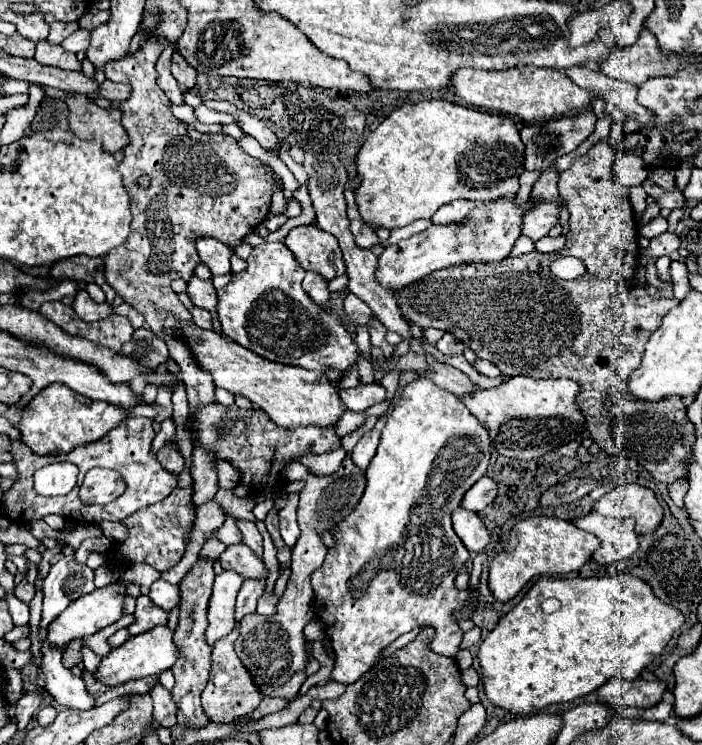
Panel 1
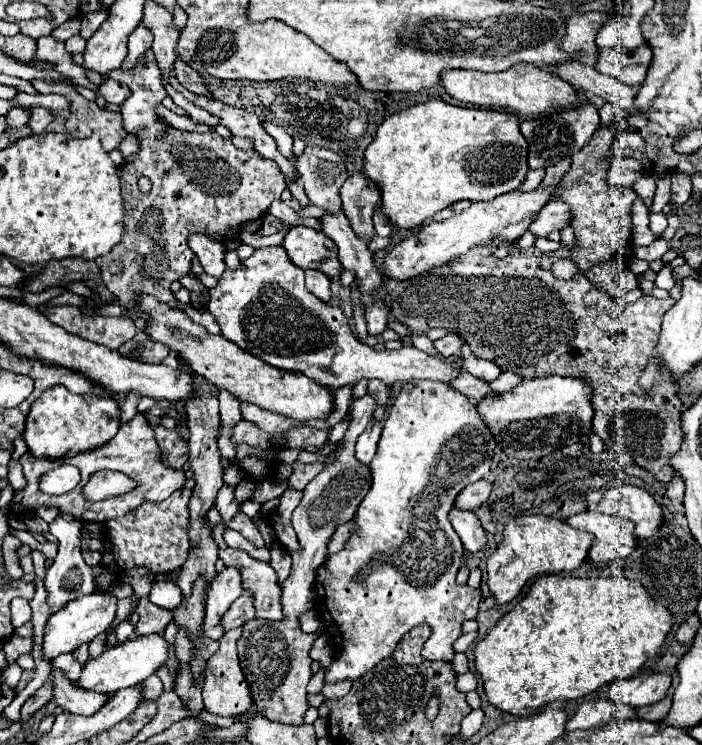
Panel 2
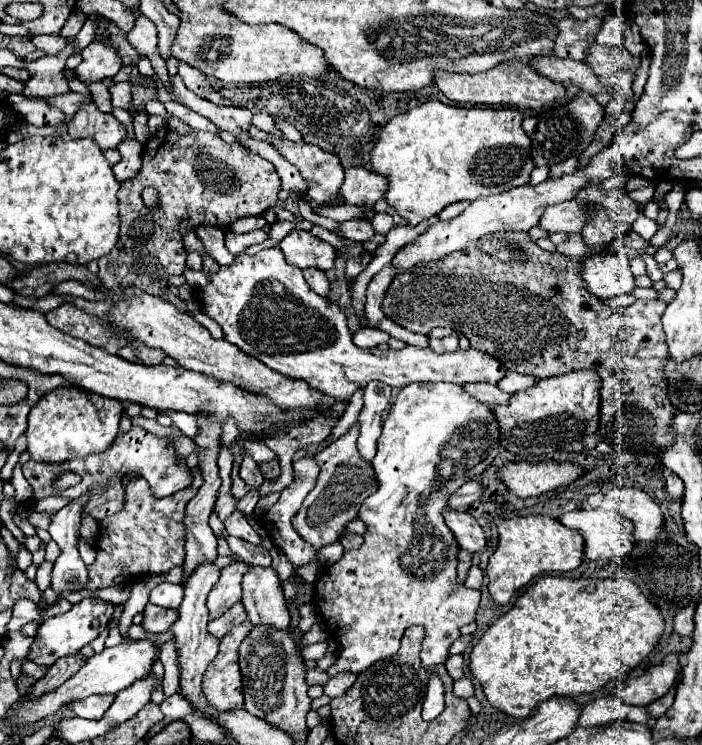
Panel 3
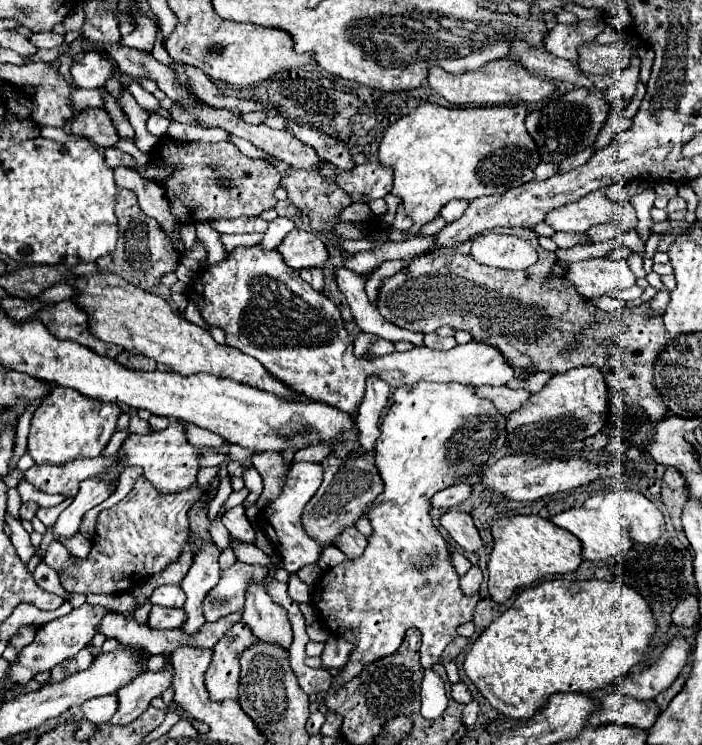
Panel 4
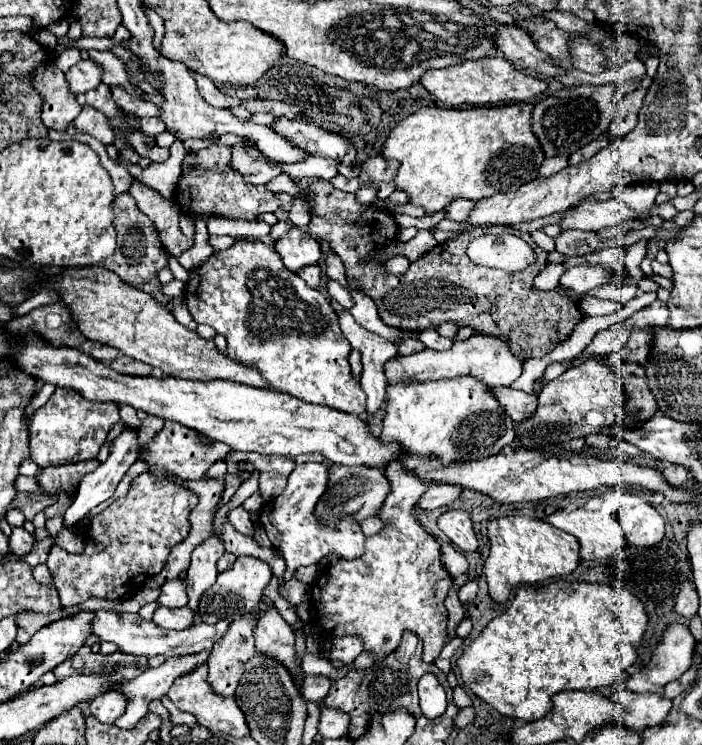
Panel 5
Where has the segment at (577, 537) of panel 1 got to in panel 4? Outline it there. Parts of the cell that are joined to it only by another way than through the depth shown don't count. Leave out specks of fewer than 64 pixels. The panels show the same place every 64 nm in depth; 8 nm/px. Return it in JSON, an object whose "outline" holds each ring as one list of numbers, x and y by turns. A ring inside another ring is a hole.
{"outline":[[512,516,494,520,492,534,494,550,488,558,488,592,498,604,504,604,516,588,530,586,550,574,574,572,582,562,582,544,578,536,558,528,542,516]]}

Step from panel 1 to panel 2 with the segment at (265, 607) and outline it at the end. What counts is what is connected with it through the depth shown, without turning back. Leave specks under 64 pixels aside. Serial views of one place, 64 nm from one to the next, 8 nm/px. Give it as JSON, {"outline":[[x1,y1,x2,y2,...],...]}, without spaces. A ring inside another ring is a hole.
{"outline":[[227,547,224,552,219,552,219,558,224,560,226,566,240,568,244,586,254,592,254,604,256,604,256,616,268,618,268,620,280,620,282,608,280,608,280,586,274,568,268,562,252,558,248,552,240,548]]}

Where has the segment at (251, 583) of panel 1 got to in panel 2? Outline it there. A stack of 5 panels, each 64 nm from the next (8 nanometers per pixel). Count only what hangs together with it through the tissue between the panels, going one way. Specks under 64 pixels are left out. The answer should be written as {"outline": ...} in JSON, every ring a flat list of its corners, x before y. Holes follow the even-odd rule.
{"outline":[[244,590,240,594,240,598,232,604,232,608,228,610,228,616,224,616,224,628,232,630,242,626,246,620,254,618,254,596,250,590]]}

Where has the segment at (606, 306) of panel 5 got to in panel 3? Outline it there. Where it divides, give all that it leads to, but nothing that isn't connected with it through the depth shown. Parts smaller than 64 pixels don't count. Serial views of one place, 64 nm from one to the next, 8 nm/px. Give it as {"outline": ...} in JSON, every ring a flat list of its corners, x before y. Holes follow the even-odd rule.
{"outline":[[622,294,612,298,604,300,608,306,612,308,626,307,635,302,636,298,631,294]]}

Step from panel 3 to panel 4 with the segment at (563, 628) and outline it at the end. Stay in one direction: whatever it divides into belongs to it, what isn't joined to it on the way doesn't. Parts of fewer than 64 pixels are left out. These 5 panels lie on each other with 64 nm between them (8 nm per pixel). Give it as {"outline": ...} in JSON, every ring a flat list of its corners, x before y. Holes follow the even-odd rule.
{"outline":[[546,580,542,584,524,588,518,594,518,598,514,600,514,604,480,634,480,638,472,644,470,652,466,654,464,670,466,670,466,676,478,686,480,694,492,704,492,708,496,708,498,712,502,712,508,718,528,720,556,692,592,692,592,690,600,690,600,688,608,686,612,680,628,674,628,670,642,660,642,654,650,646,650,640,652,640,654,632,656,632,656,618,652,616,650,604,630,586,616,584,616,582,606,582,606,580,582,580,582,582,574,582,574,580]]}

